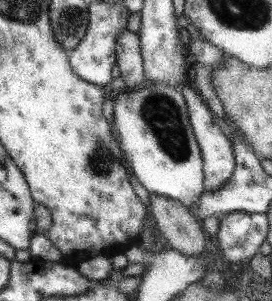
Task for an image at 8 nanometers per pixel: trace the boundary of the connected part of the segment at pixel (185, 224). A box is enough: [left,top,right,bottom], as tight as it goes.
[148,193,206,257]

